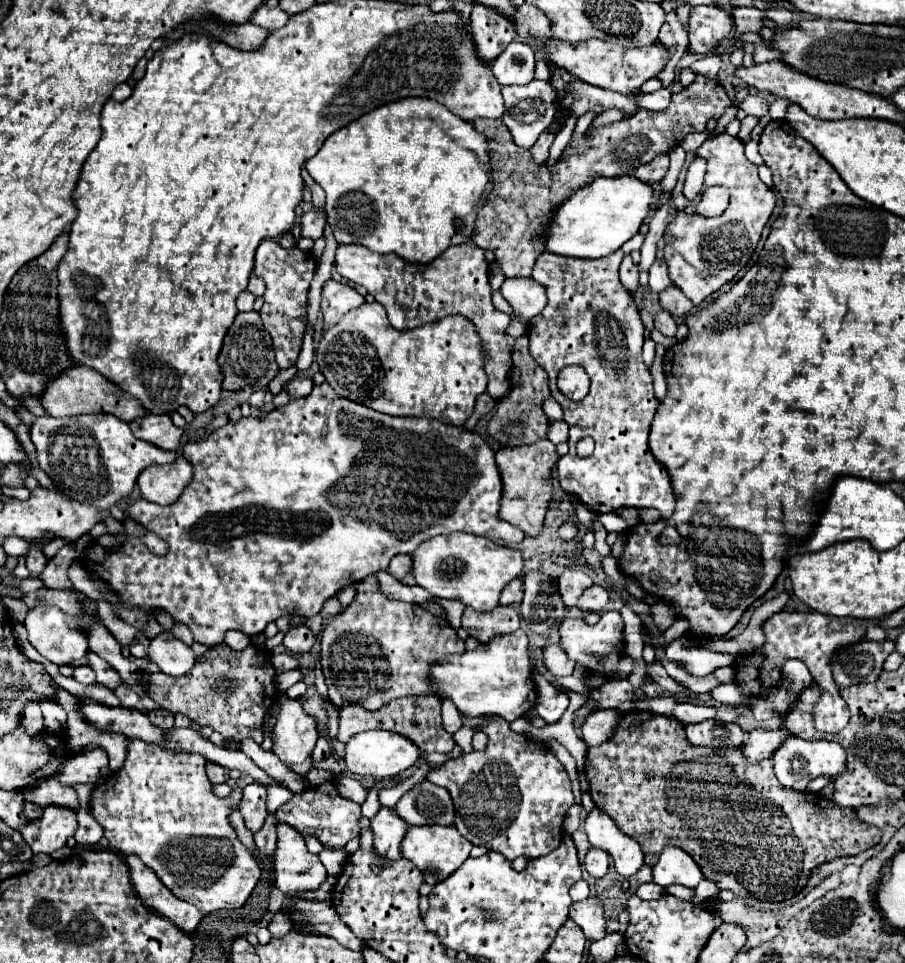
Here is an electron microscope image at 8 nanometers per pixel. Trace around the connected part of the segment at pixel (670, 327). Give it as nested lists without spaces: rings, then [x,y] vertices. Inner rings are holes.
[[[658,310],[656,312],[656,316],[654,316],[654,326],[656,326],[656,330],[660,330],[664,336],[674,336],[676,334],[676,322],[674,322],[674,318],[670,316],[670,312],[666,312],[666,310]]]

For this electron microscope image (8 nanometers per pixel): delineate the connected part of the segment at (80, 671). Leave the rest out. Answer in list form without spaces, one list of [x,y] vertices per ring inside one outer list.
[[[76,666],[72,678],[80,684],[94,684],[96,682],[94,680],[94,670],[90,670],[90,666]]]

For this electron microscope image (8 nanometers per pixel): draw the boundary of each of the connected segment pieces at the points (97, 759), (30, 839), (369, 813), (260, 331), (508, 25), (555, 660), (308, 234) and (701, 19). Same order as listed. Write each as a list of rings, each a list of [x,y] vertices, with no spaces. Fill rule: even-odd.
[[[90,748],[84,750],[82,754],[74,754],[62,770],[58,770],[56,778],[62,780],[66,786],[74,786],[78,782],[82,784],[94,784],[94,778],[100,776],[100,770],[108,766],[108,754],[104,748]]]
[[[46,806],[44,814],[36,822],[28,822],[20,834],[34,854],[52,854],[66,846],[66,840],[78,830],[76,810],[64,806]]]
[[[373,788],[368,792],[365,802],[361,805],[362,816],[372,819],[380,809],[381,804],[377,802],[377,797],[382,788]]]
[[[240,312],[230,326],[226,340],[222,344],[218,364],[222,368],[224,380],[222,380],[222,390],[242,390],[246,386],[250,388],[266,388],[268,382],[276,376],[280,370],[276,360],[274,360],[274,350],[272,350],[272,340],[270,334],[264,330],[260,314],[258,312]]]
[[[474,2],[470,20],[474,42],[478,42],[478,50],[482,50],[482,58],[486,58],[486,62],[494,60],[516,38],[512,20],[494,8]]]
[[[560,644],[546,646],[546,668],[554,676],[570,676],[576,662],[568,658],[564,648]]]
[[[314,210],[314,212],[304,214],[302,216],[302,222],[300,222],[300,238],[318,240],[322,236],[324,224],[326,224],[326,216],[322,212]]]
[[[696,6],[690,10],[690,52],[712,52],[720,40],[732,34],[734,26],[732,12],[716,6]]]

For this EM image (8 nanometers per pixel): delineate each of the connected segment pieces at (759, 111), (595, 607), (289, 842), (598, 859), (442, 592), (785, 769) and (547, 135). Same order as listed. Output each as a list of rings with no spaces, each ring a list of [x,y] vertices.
[[[746,96],[740,104],[738,104],[746,114],[752,114],[752,116],[764,116],[768,112],[768,104],[764,98],[760,96]]]
[[[594,584],[594,586],[590,586],[586,590],[586,594],[582,594],[582,600],[578,600],[576,606],[582,608],[582,610],[600,612],[600,610],[604,610],[606,600],[608,600],[608,590],[602,588],[602,586],[598,586],[598,584]]]
[[[278,822],[278,848],[274,856],[276,886],[284,894],[318,890],[328,878],[318,854],[308,852],[304,838],[290,824]]]
[[[590,848],[584,860],[584,868],[594,876],[594,878],[602,878],[608,870],[608,852],[600,850],[600,848]]]
[[[450,534],[450,536],[430,538],[430,540],[422,542],[422,546],[418,546],[418,550],[414,550],[412,558],[414,558],[412,574],[414,574],[418,586],[426,588],[432,596],[460,600],[460,602],[464,602],[466,606],[472,606],[478,612],[494,610],[500,604],[500,592],[514,578],[520,578],[522,576],[522,566],[524,566],[524,560],[522,560],[522,552],[520,550],[494,544],[488,538],[474,536],[474,534]]]
[[[788,734],[786,740],[774,752],[772,760],[774,760],[776,778],[780,780],[782,786],[794,788],[794,790],[806,790],[808,782],[814,780],[816,776],[830,776],[830,778],[838,776],[838,772],[842,772],[846,756],[844,756],[844,748],[838,742],[830,742],[830,740],[804,740],[800,736]]]
[[[544,130],[544,132],[538,136],[536,144],[530,148],[530,154],[532,154],[532,158],[534,158],[536,164],[544,164],[544,162],[548,160],[552,140],[554,140],[554,130]]]

